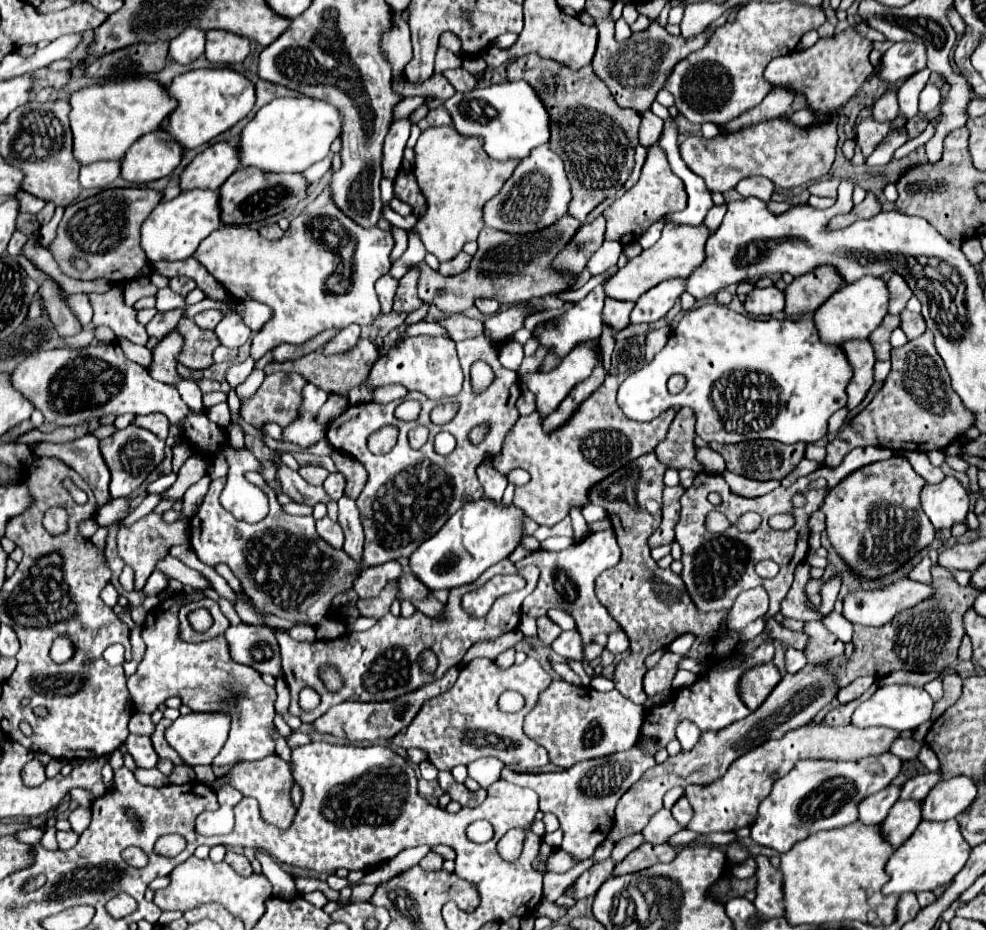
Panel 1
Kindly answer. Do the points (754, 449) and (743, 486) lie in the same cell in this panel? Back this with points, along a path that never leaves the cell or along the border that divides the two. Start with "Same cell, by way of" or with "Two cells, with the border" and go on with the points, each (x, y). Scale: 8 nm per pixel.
Two cells, with the border (726, 469), (729, 470), (729, 472), (734, 472), (735, 474), (745, 476), (745, 478), (752, 478), (753, 480), (781, 481)

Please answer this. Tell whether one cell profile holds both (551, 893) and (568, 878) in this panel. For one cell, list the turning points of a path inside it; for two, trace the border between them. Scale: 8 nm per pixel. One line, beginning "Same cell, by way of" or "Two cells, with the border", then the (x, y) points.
Same cell, by way of (560, 887)

